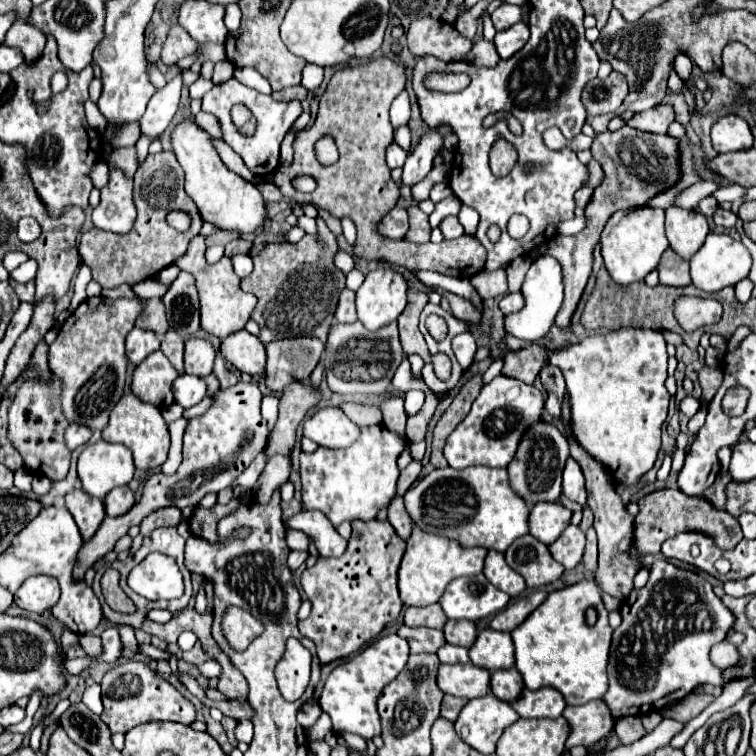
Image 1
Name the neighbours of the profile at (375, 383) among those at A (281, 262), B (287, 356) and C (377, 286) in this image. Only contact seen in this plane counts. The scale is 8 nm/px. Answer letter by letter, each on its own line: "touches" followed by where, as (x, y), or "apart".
A: touches (328, 332)
B: touches (323, 351)
C: touches (376, 329)

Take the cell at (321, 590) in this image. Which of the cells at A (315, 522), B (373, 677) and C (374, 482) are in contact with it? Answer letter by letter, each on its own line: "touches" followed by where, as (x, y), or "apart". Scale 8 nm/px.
A: touches (335, 556)
B: touches (360, 649)
C: touches (365, 520)

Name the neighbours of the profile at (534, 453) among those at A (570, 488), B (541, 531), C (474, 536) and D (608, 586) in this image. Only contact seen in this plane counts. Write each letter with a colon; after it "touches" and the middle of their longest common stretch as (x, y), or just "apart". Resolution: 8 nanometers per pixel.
A: touches (562, 475)
B: touches (544, 501)
C: touches (514, 491)
D: touches (568, 444)

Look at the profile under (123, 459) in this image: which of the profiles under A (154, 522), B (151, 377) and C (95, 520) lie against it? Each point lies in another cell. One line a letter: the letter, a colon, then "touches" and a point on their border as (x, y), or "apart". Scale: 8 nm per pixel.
A: apart
B: apart
C: touches (91, 494)

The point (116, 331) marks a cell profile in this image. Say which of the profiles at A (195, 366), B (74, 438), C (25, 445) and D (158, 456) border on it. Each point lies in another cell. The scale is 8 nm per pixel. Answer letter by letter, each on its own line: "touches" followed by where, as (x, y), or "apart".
A: apart
B: touches (82, 424)
C: touches (59, 398)
D: touches (111, 411)

